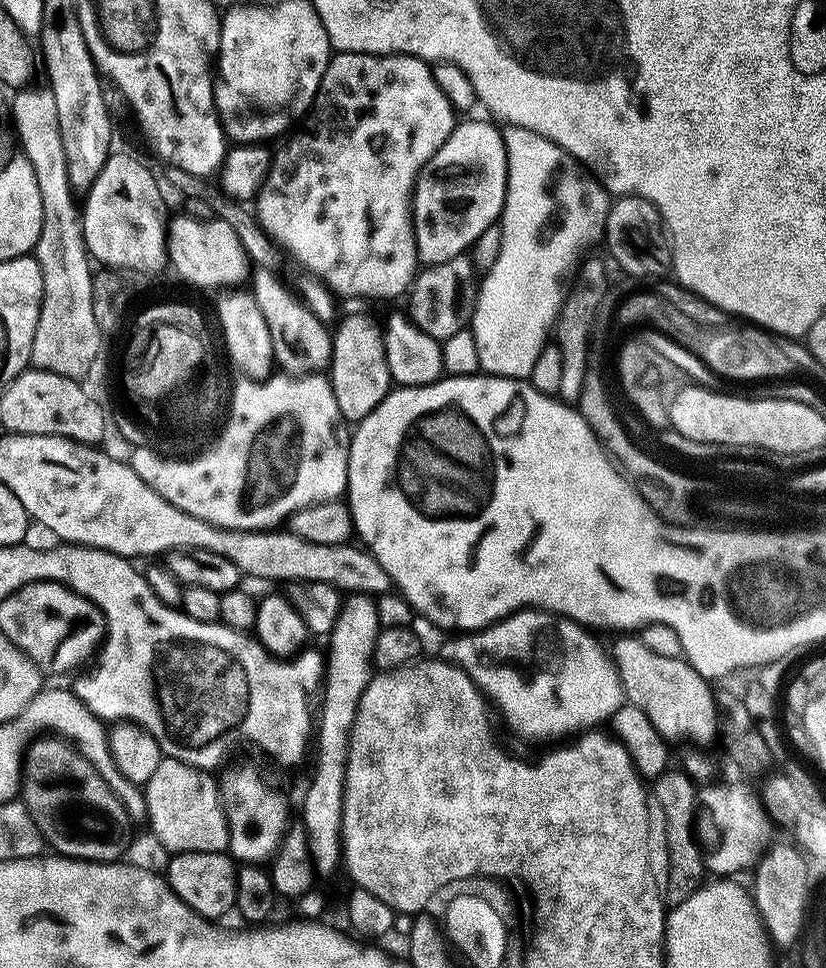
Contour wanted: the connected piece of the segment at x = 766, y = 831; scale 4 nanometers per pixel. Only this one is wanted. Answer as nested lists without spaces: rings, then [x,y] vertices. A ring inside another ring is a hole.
[[[740,784],[705,785],[702,790],[702,806],[710,806],[716,814],[716,822],[724,828],[724,844],[718,856],[712,858],[712,866],[716,868],[716,876],[726,876],[742,870],[753,869],[759,859],[771,845],[772,828],[771,817],[763,805],[761,797],[746,786]]]

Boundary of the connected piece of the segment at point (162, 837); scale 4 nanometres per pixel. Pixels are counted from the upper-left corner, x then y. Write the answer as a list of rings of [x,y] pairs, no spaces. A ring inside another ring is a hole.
[[[171,758],[161,759],[158,770],[150,774],[147,784],[143,785],[144,801],[148,806],[147,823],[150,832],[158,838],[169,854],[177,852],[222,852],[227,853],[228,847],[228,814],[224,810],[224,802],[218,787],[217,777],[207,776],[207,771],[182,760]]]

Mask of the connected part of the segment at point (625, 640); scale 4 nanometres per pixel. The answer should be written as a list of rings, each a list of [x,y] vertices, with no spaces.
[[[639,635],[617,636],[620,637],[613,642],[612,648],[610,647],[610,659],[616,663],[616,674],[622,678],[625,701],[638,706],[638,710],[642,710],[642,714],[646,714],[646,718],[654,722],[654,730],[658,730],[658,734],[665,738],[693,736],[696,740],[708,740],[712,735],[715,737],[718,732],[718,711],[714,690],[712,692],[713,685],[697,674],[687,660],[681,657],[662,657],[654,653],[650,647],[643,644]]]

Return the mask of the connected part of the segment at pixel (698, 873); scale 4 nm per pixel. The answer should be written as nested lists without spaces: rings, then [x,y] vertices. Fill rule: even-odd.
[[[669,770],[656,777],[650,792],[655,803],[656,800],[660,803],[660,812],[664,815],[664,840],[668,843],[666,900],[675,906],[686,902],[706,880],[704,849],[698,839],[698,788],[687,772]]]

